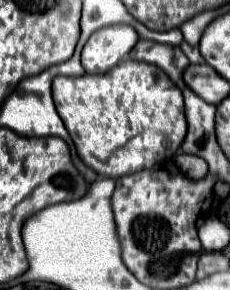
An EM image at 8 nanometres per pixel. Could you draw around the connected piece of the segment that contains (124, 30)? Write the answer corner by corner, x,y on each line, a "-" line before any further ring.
127,24
107,26
93,32
81,54
85,72
99,74
111,70
117,62
121,62
131,52
137,40
139,34
135,32
135,28

